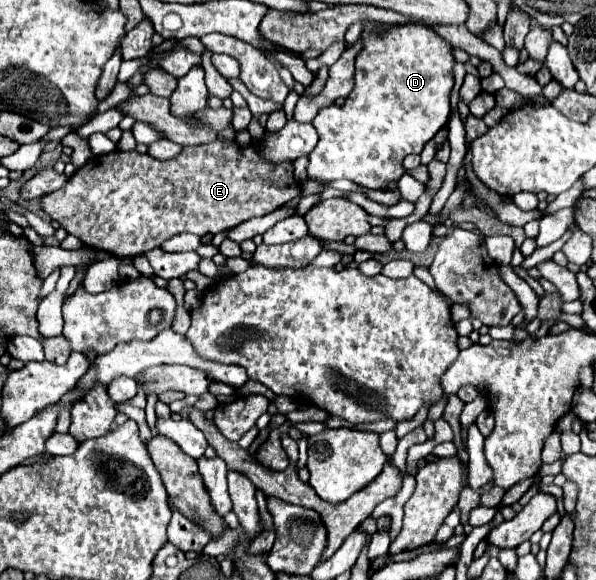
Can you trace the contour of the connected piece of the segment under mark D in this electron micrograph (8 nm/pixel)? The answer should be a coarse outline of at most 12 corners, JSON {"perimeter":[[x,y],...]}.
{"perimeter":[[364,20],[308,178],[384,188],[448,122],[452,46]]}

